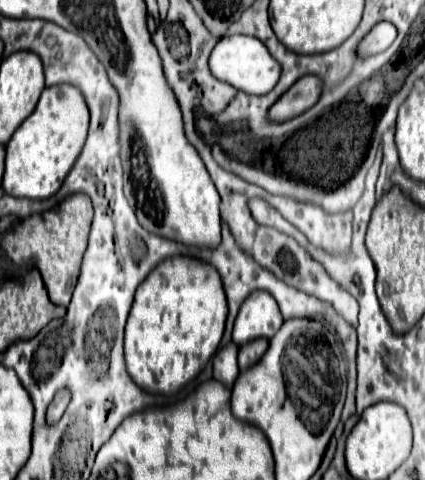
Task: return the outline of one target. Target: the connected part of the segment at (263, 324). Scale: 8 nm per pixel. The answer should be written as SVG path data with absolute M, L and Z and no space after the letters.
M257 290L247 296L233 328L233 342L237 346L247 344L255 338L271 338L283 324L283 316L277 302L269 292Z

